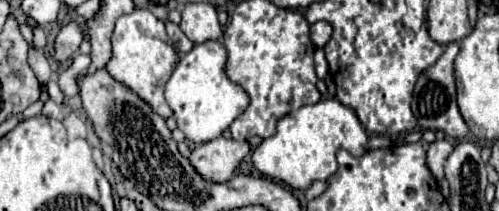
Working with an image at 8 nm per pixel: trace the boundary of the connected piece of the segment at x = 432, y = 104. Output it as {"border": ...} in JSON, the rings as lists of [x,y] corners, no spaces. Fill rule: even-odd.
{"border":[[[452,42],[446,46],[444,54],[436,62],[436,66],[430,66],[424,74],[420,74],[416,88],[414,88],[414,98],[412,98],[412,112],[422,128],[428,130],[442,130],[450,138],[464,138],[468,134],[468,126],[464,118],[458,112],[456,106],[456,86],[454,86],[454,58],[460,52],[460,44]]]}

